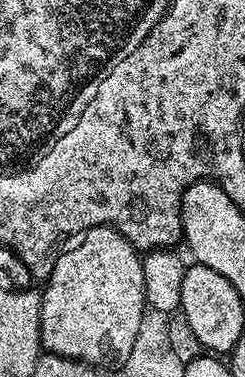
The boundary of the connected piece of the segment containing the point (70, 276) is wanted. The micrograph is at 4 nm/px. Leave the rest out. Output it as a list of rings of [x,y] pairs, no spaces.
[[[113,226],[90,228],[81,233],[78,242],[75,248],[67,247],[53,261],[50,277],[44,282],[43,288],[46,289],[40,292],[40,334],[46,352],[68,350],[78,338],[94,338],[98,324],[108,324],[108,316],[143,316],[147,312],[143,257],[139,249],[134,248],[132,242],[128,242],[128,238]]]

